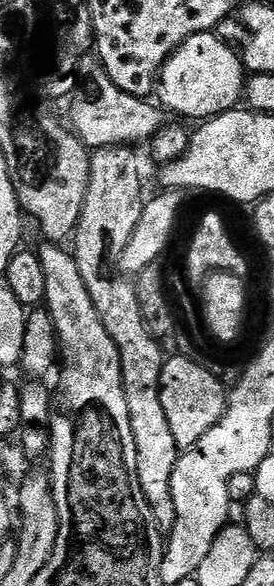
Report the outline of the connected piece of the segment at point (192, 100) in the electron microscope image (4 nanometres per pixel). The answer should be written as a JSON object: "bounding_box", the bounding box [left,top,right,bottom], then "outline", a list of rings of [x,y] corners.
{"bounding_box":[156,31,248,122],"outline":[[[217,31],[196,34],[166,59],[162,75],[158,77],[156,100],[167,113],[205,122],[243,103],[248,79],[246,65],[241,55],[233,52],[218,35]]]}

